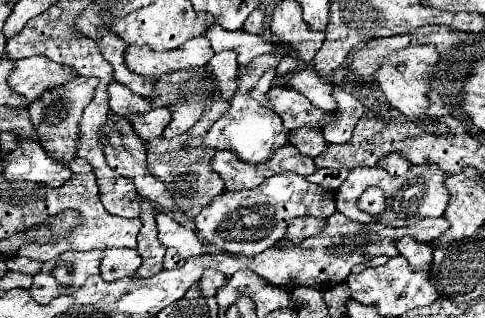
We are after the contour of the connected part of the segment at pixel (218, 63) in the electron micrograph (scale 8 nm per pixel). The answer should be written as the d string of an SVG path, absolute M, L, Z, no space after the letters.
M231 50L231 52L219 52L211 58L209 62L211 66L211 72L215 76L215 80L219 82L219 88L221 88L221 100L231 100L231 96L235 94L237 90L237 72L239 72L239 66L237 66L237 52Z

